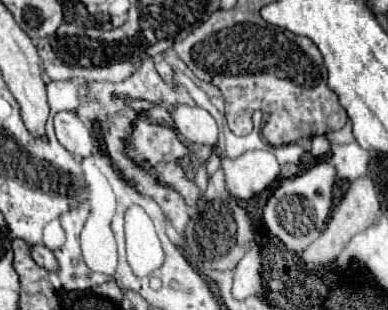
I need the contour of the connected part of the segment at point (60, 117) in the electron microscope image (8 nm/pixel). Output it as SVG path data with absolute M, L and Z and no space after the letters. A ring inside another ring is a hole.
M59 112L55 116L55 132L69 152L73 152L79 158L85 158L93 152L93 142L89 130L83 126L83 122L73 112Z

